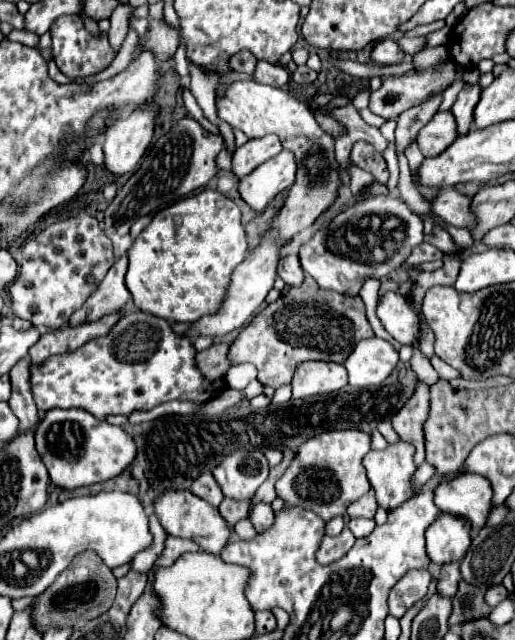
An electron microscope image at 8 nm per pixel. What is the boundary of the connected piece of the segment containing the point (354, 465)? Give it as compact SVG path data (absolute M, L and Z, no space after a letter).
M362 430L322 432L296 450L292 464L276 482L276 492L288 506L312 510L326 522L334 516L342 516L354 500L370 490L366 470L362 468L366 452L370 452L370 436Z

